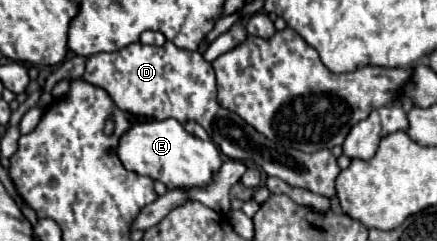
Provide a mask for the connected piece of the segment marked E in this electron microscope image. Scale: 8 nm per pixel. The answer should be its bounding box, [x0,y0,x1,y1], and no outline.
[117,119,221,189]

